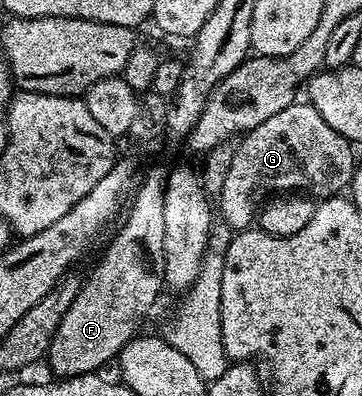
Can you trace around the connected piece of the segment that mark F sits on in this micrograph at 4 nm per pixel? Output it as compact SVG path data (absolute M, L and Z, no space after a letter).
M169 165L154 166L147 172L142 187L140 182L133 191L132 201L121 219L122 227L107 244L98 267L87 282L79 285L76 300L64 312L64 320L60 320L48 351L55 379L93 374L101 371L105 362L113 363L141 331L138 329L146 313L157 304L158 293L164 290L164 192L170 172Z

